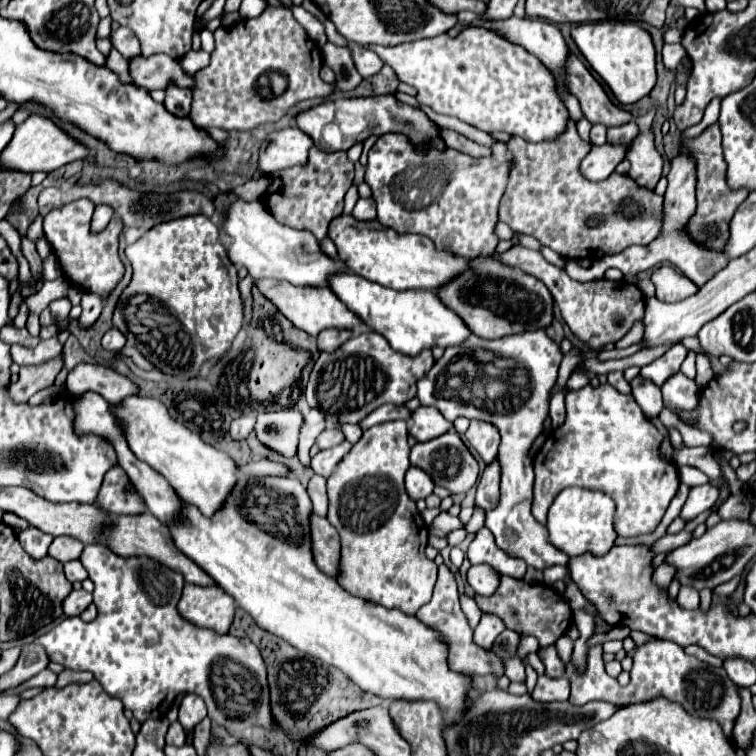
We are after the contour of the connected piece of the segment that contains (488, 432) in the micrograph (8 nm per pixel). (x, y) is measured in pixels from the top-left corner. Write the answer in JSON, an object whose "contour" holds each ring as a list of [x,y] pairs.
{"contour":[[[471,420],[469,428],[465,432],[465,438],[481,454],[485,464],[489,464],[497,456],[501,436],[493,424],[489,424],[485,420]]]}

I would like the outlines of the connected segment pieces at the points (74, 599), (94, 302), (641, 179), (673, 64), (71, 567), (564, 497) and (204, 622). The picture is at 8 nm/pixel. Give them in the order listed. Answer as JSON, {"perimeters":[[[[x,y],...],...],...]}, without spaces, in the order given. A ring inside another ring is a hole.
{"perimeters":[[[[79,590],[79,592],[71,592],[65,600],[63,600],[63,614],[65,616],[79,616],[89,604],[91,604],[93,596],[87,594],[85,590]]],[[[84,292],[83,295],[84,296],[82,296],[80,303],[82,307],[82,313],[78,320],[79,326],[81,326],[81,328],[88,328],[100,316],[102,311],[102,304],[99,296],[92,296],[96,295],[94,293]]],[[[649,128],[647,132],[641,132],[631,146],[627,148],[625,160],[631,164],[631,176],[639,186],[655,188],[655,184],[661,178],[661,168],[663,168],[663,158],[655,148],[655,134]]],[[[681,43],[664,44],[662,48],[663,64],[668,70],[676,69],[685,56]]],[[[71,560],[65,564],[65,576],[69,582],[75,582],[75,580],[83,582],[87,578],[87,570],[83,568],[83,564],[79,560]]],[[[565,488],[559,492],[559,496],[549,508],[547,530],[549,530],[549,540],[567,556],[579,556],[583,552],[607,554],[617,540],[615,502],[611,500],[611,496],[597,490]]],[[[185,584],[177,610],[181,618],[195,626],[225,634],[235,614],[235,600],[231,600],[231,596],[227,596],[227,592],[223,592],[219,586],[203,588]]]]}

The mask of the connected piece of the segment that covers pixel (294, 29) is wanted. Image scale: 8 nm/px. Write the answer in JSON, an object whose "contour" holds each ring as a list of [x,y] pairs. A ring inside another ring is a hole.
{"contour":[[[269,6],[261,16],[239,20],[233,26],[221,26],[215,30],[215,50],[211,62],[197,74],[193,74],[193,102],[189,118],[195,126],[211,126],[227,132],[253,130],[261,124],[279,122],[291,106],[309,98],[327,98],[333,94],[333,86],[323,82],[319,70],[323,66],[319,46],[309,40],[305,30],[293,18],[289,8]]]}

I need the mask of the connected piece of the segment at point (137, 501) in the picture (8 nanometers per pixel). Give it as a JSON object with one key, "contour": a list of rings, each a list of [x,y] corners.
{"contour":[[[115,464],[103,478],[95,504],[113,516],[137,516],[147,510],[141,494],[131,484],[127,472]]]}

